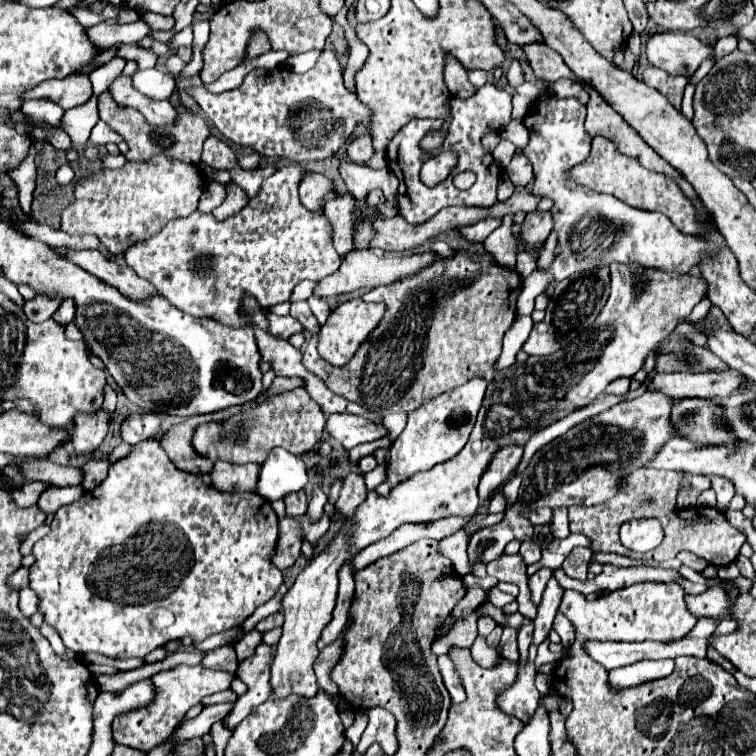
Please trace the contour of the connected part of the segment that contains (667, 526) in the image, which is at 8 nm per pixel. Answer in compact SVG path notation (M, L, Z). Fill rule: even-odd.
M637 469L635 473L631 473L631 477L627 477L623 481L623 489L619 491L619 497L615 497L615 501L611 501L611 505L595 505L591 509L571 507L569 509L569 527L571 527L571 531L587 535L593 541L593 551L609 551L609 553L627 555L631 559L653 559L657 563L663 563L663 561L673 559L679 551L687 549L717 567L733 563L735 557L739 555L741 545L745 543L745 535L739 533L733 525L729 525L729 521L725 519L725 515L721 511L705 509L699 517L693 517L693 519L687 519L687 511L685 513L677 511L677 507L675 507L677 487L679 487L681 477L685 477L685 475L687 473ZM637 517L655 517L655 519L659 519L659 523L665 531L663 543L649 553L633 553L633 551L625 549L619 541L621 523L637 519Z

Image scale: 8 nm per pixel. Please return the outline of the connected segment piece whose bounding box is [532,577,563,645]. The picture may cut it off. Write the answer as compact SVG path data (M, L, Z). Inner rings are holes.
M553 579L547 581L547 587L543 591L543 597L541 597L541 603L537 607L537 617L535 617L535 631L532 634L532 643L539 645L551 631L551 623L553 623L553 617L559 609L559 603L561 603L561 597L563 597L563 587Z

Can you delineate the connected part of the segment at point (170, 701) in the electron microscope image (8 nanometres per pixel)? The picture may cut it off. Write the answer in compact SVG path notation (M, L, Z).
M179 665L175 669L169 671L161 671L157 675L151 677L151 681L155 683L155 687L159 689L157 699L153 705L149 705L147 709L137 709L135 713L125 713L125 715L117 715L113 721L113 739L115 743L123 743L129 747L155 747L159 745L163 739L169 737L169 733L177 727L177 723L181 723L181 719L185 717L185 713L201 703L203 697L223 691L231 685L235 675L231 673L223 673L223 671L213 671L213 669L203 669L203 665Z

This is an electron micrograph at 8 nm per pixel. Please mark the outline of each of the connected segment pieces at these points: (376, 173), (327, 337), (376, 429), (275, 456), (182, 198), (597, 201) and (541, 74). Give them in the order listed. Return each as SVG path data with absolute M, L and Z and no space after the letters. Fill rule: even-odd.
M349 159L341 161L341 175L347 183L347 189L355 199L365 199L373 189L381 189L383 195L389 203L397 201L397 189L399 180L395 173L387 167L383 169L371 169L363 165L355 165Z
M359 297L337 305L331 311L327 323L319 331L317 351L319 351L321 359L325 359L327 363L333 363L335 367L343 367L357 353L357 349L367 341L367 337L373 333L373 329L381 323L381 319L385 315L385 309L387 307L383 303L367 303Z
M335 413L329 415L325 431L339 441L347 451L359 443L369 443L385 435L385 429L371 419L351 415L351 413Z
M275 447L259 467L257 493L273 503L291 491L303 489L307 479L307 467L301 457L285 451L283 447Z
M163 155L145 163L127 161L121 169L99 171L77 181L75 201L61 213L61 231L69 235L97 235L109 253L119 255L125 253L133 243L147 241L171 219L185 217L195 211L199 193L203 193L203 189L205 177L195 165L187 165Z
M547 95L543 103L531 103L527 117L523 119L525 127L531 133L527 147L523 147L523 155L531 161L534 170L533 195L547 197L553 201L551 217L553 217L553 233L557 233L557 245L561 253L557 253L553 265L545 271L535 269L523 281L519 299L517 299L517 314L531 315L533 301L543 293L549 279L563 281L579 271L591 271L605 263L625 263L625 265L641 265L645 269L657 271L677 271L687 273L693 265L699 263L703 251L715 251L715 245L705 245L691 235L683 235L663 217L663 213L643 211L625 205L623 201L597 193L585 187L575 185L567 179L569 167L577 161L583 161L589 153L591 137L583 129L585 121L585 105L577 99L557 99Z
M535 41L535 43L521 45L519 49L525 55L525 59L531 63L537 79L541 79L545 83L553 83L561 77L575 79L575 73L565 65L561 55L555 53L551 47L547 47L545 43Z

